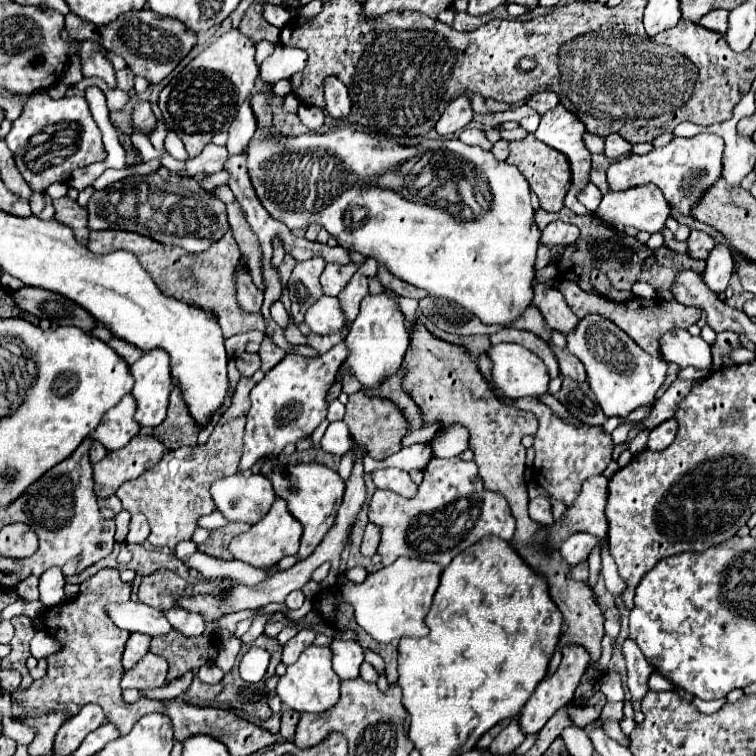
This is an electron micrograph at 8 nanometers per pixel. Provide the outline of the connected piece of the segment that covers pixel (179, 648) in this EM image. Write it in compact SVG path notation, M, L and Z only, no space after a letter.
M171 630L163 636L151 638L151 652L163 656L169 664L167 680L175 680L189 670L213 664L219 650L219 638L215 634L201 634L197 638L187 638L179 630Z

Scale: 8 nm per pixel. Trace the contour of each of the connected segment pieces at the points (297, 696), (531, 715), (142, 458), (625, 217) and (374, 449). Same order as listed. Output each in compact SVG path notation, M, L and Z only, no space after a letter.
M307 646L299 660L291 664L285 676L277 682L277 696L285 706L297 712L321 712L329 710L339 700L339 676L331 668L331 648L329 646Z
M565 646L563 648L563 660L561 660L559 668L555 670L555 674L549 676L549 678L545 678L537 686L537 690L533 692L533 696L527 700L527 704L519 712L519 726L523 728L521 730L523 734L537 734L559 708L567 706L573 700L575 688L579 686L581 676L583 676L583 672L585 672L587 666L589 666L589 654L585 650L581 650L581 646Z
M135 436L125 448L109 452L101 462L93 464L93 480L97 498L109 498L117 488L151 470L165 454L165 446L151 436Z
M645 184L613 194L607 192L595 210L595 216L613 226L633 226L649 234L659 232L669 218L671 208L657 186Z
M363 390L349 396L349 404L347 404L347 412L345 412L343 422L349 426L351 438L355 442L359 442L359 446L363 446L367 450L367 454L375 460L385 460L391 454L399 452L401 440L405 438L405 434L409 430L409 424L403 418L403 412L391 400L367 396Z

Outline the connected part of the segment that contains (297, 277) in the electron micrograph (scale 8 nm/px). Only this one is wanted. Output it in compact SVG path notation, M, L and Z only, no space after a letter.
M309 258L305 262L297 262L291 272L287 290L291 296L291 316L297 326L301 324L307 308L323 296L323 290L319 286L319 274L323 272L323 268L323 258Z

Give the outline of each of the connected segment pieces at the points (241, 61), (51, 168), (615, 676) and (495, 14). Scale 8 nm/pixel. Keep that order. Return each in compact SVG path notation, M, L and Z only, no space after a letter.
M229 30L191 60L159 94L159 108L169 128L183 140L189 158L201 154L217 132L227 132L239 102L251 94L259 76L255 46L239 30Z
M45 90L31 94L23 114L13 122L5 138L15 156L15 166L31 190L43 192L53 182L65 182L73 170L103 162L107 152L101 140L101 130L95 124L87 100L83 96L65 96L61 100L47 98Z
M611 670L608 674L604 675L601 680L600 690L605 694L609 702L625 701L621 676L616 670Z
M497 8L489 14L483 14L483 16L471 16L469 12L455 12L455 20L453 20L453 28L459 30L459 32L469 32L469 30L477 30L481 24L493 20L493 18L499 18L503 16L501 12L505 12L505 8Z

